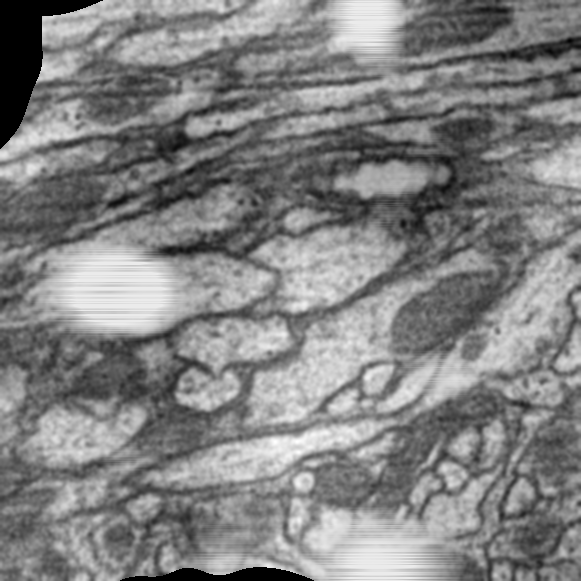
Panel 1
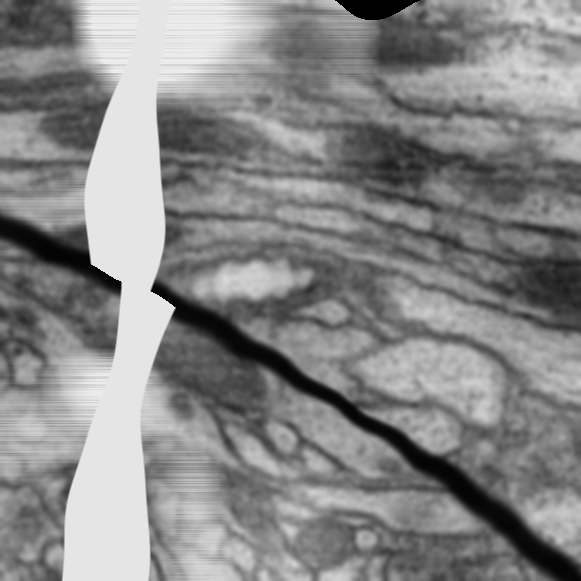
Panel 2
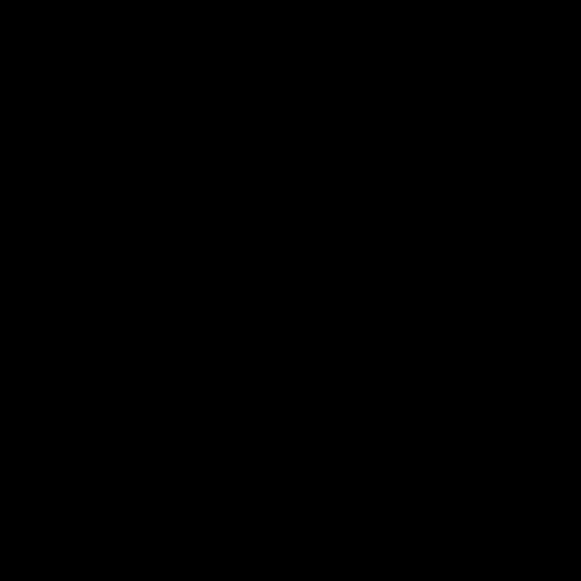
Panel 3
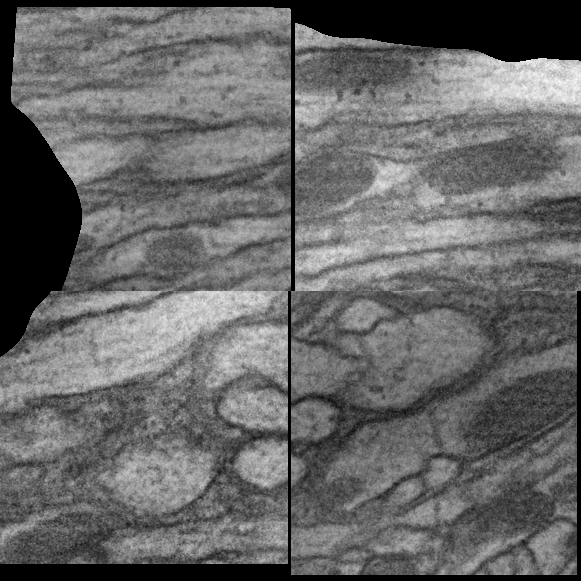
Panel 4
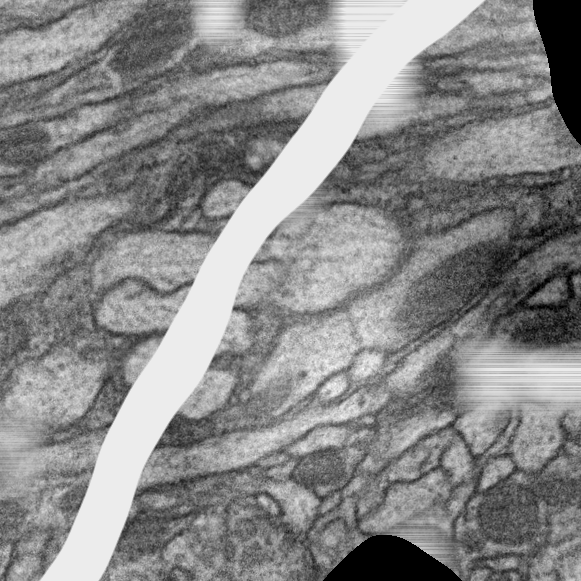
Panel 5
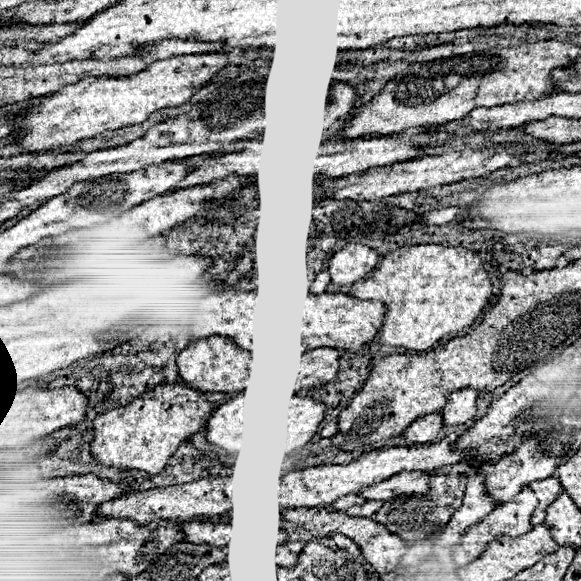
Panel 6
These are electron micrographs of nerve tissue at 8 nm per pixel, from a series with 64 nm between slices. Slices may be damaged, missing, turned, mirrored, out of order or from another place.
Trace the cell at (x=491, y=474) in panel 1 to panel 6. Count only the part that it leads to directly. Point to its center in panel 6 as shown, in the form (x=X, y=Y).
(x=509, y=555)

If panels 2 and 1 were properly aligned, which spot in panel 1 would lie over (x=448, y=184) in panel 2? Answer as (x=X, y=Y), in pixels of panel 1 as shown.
(x=167, y=95)

